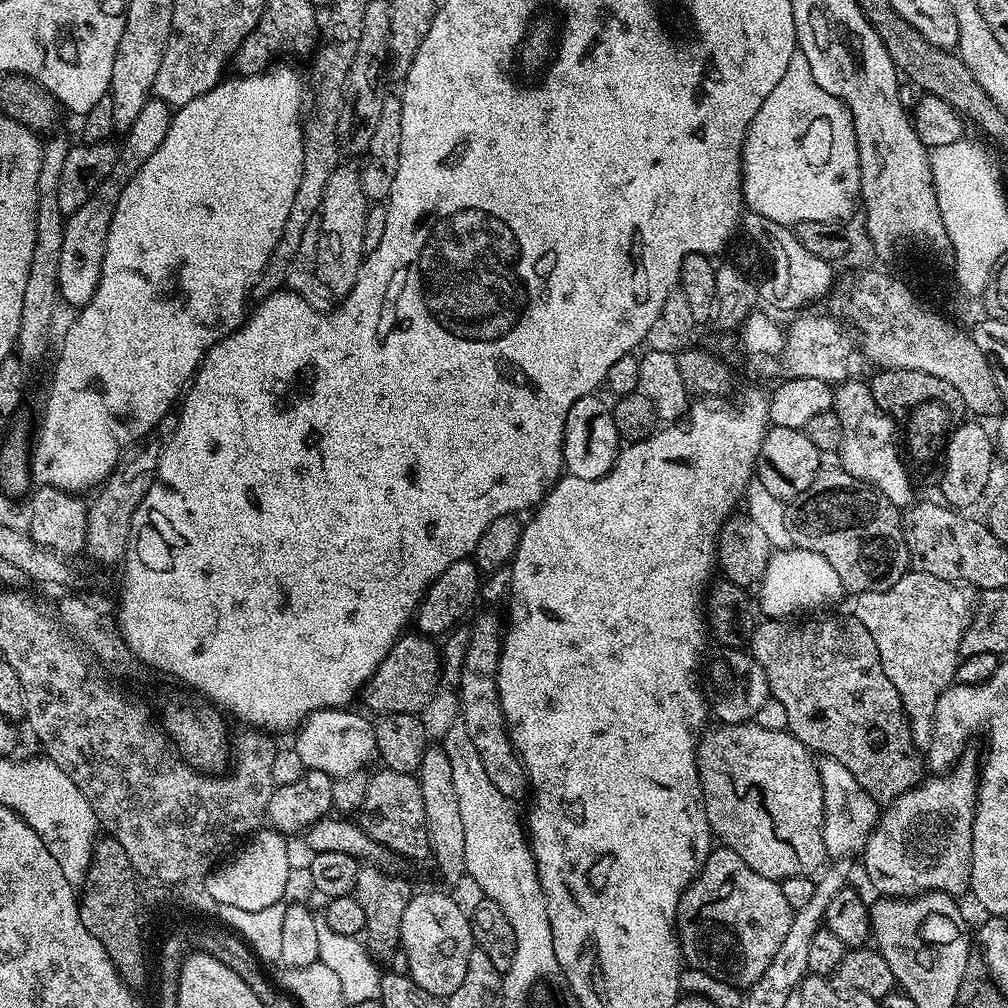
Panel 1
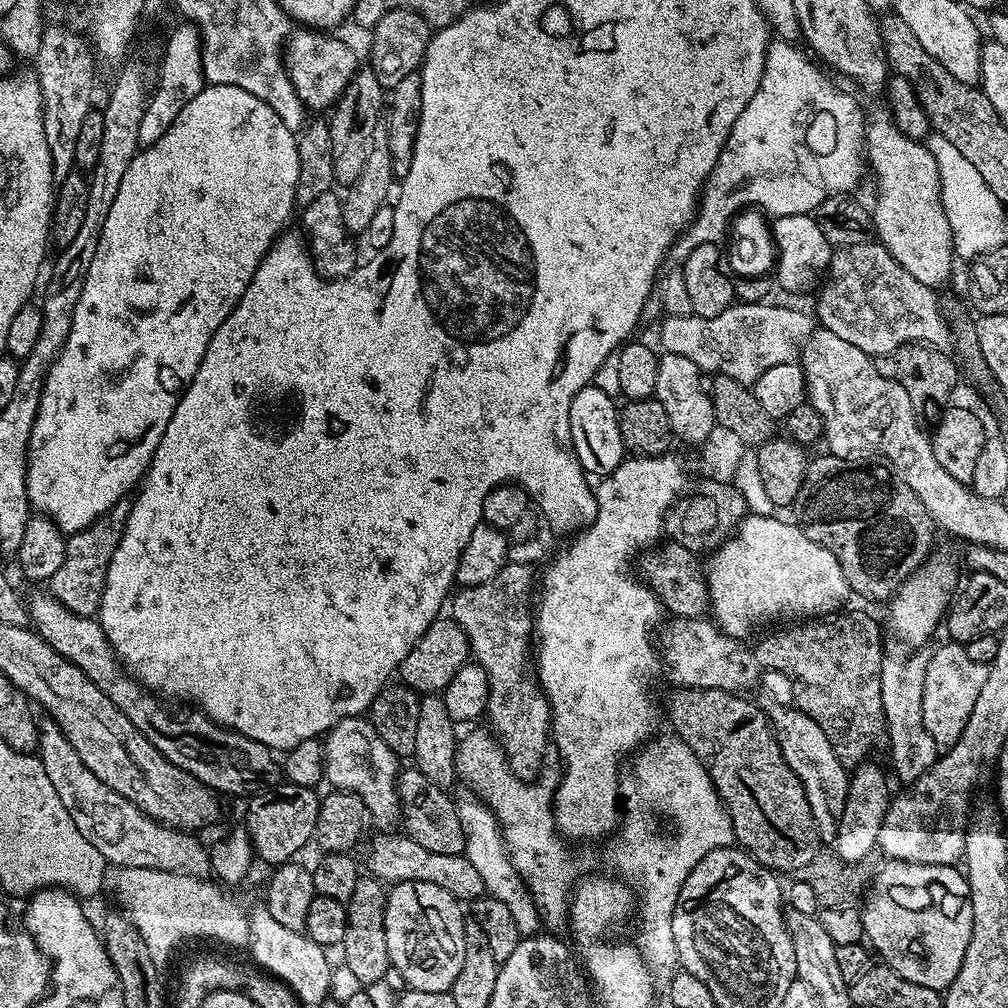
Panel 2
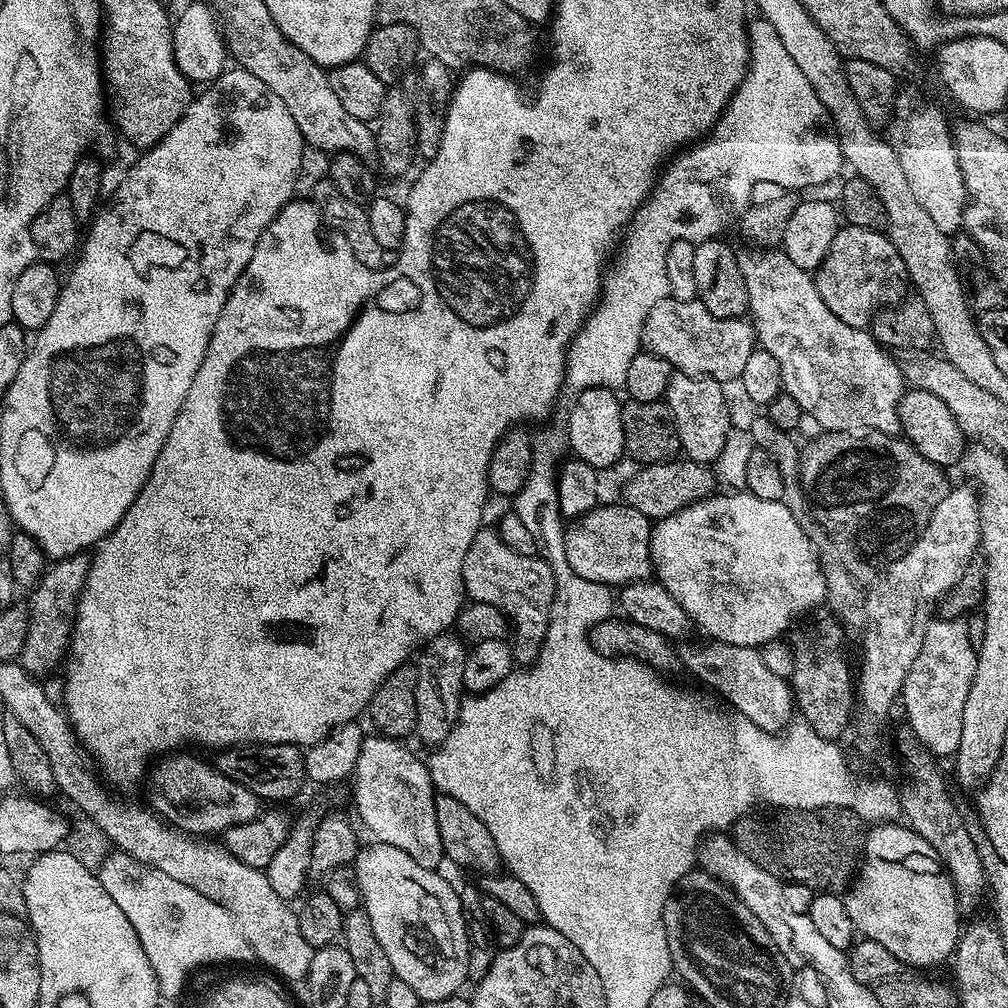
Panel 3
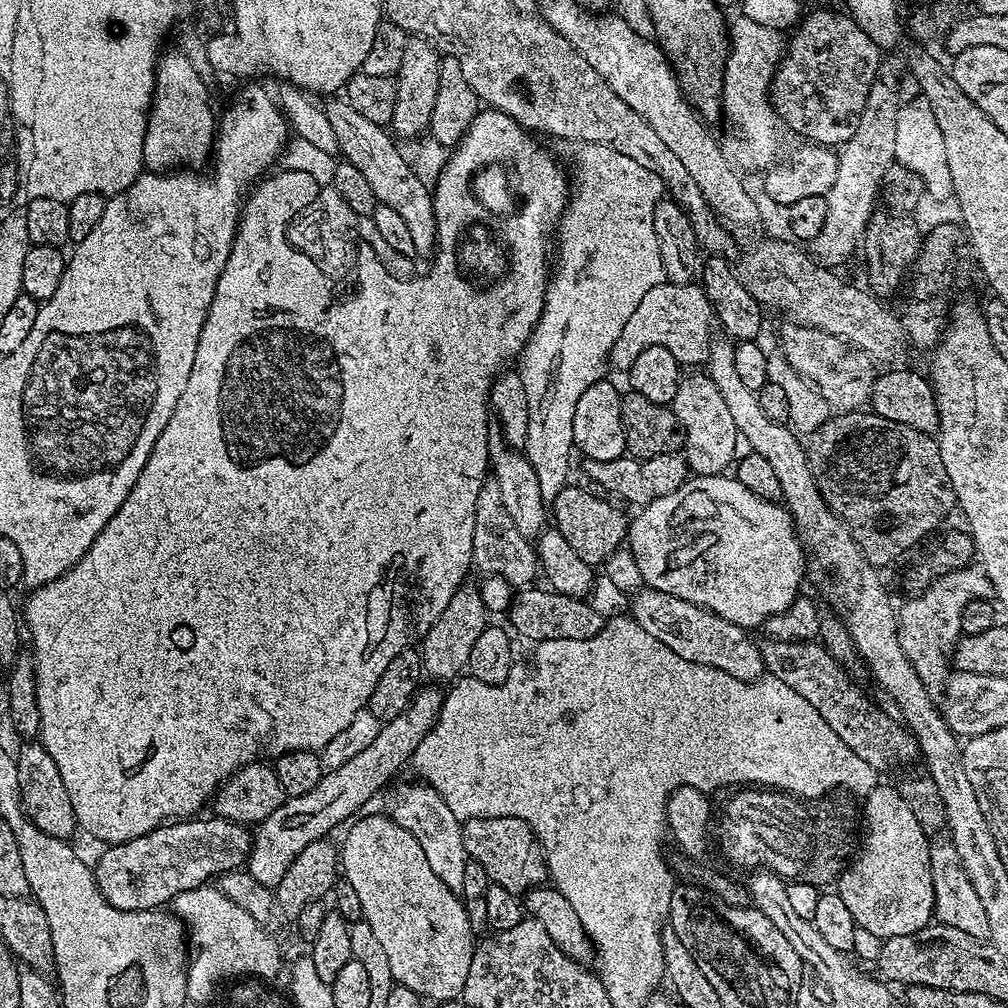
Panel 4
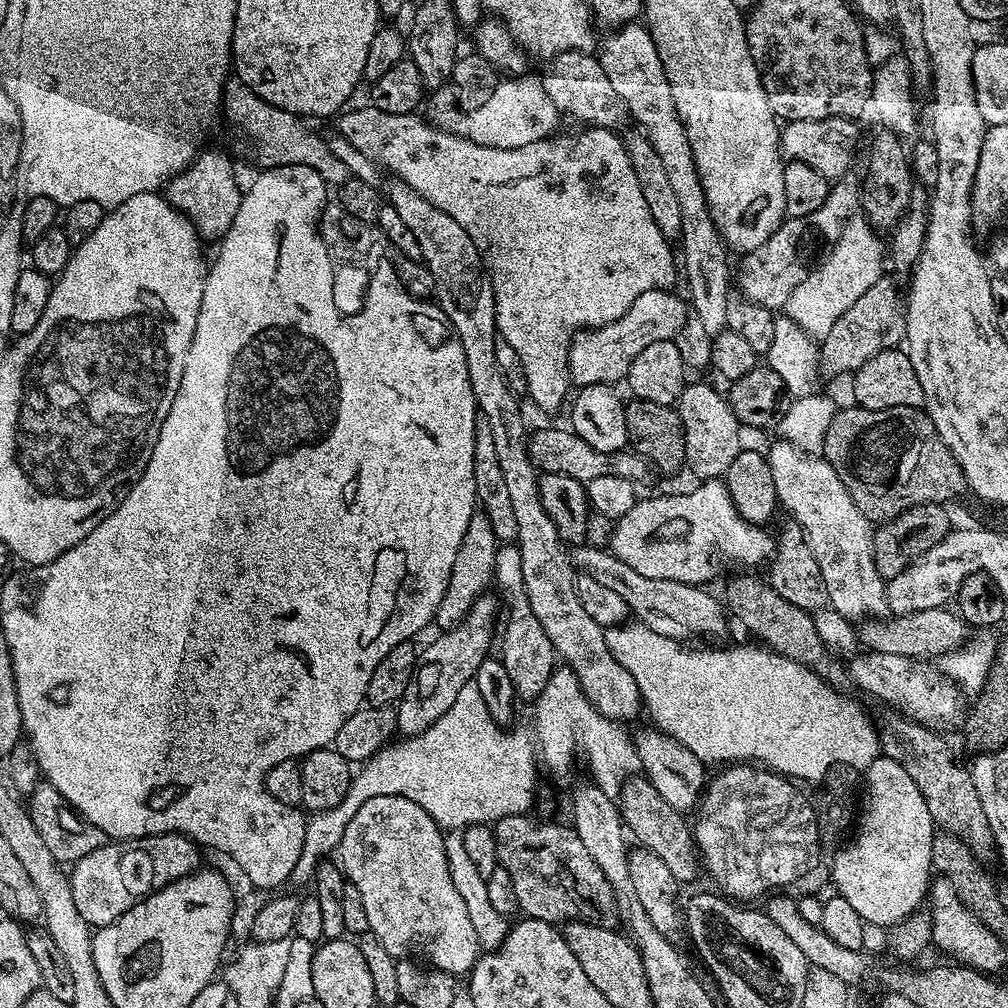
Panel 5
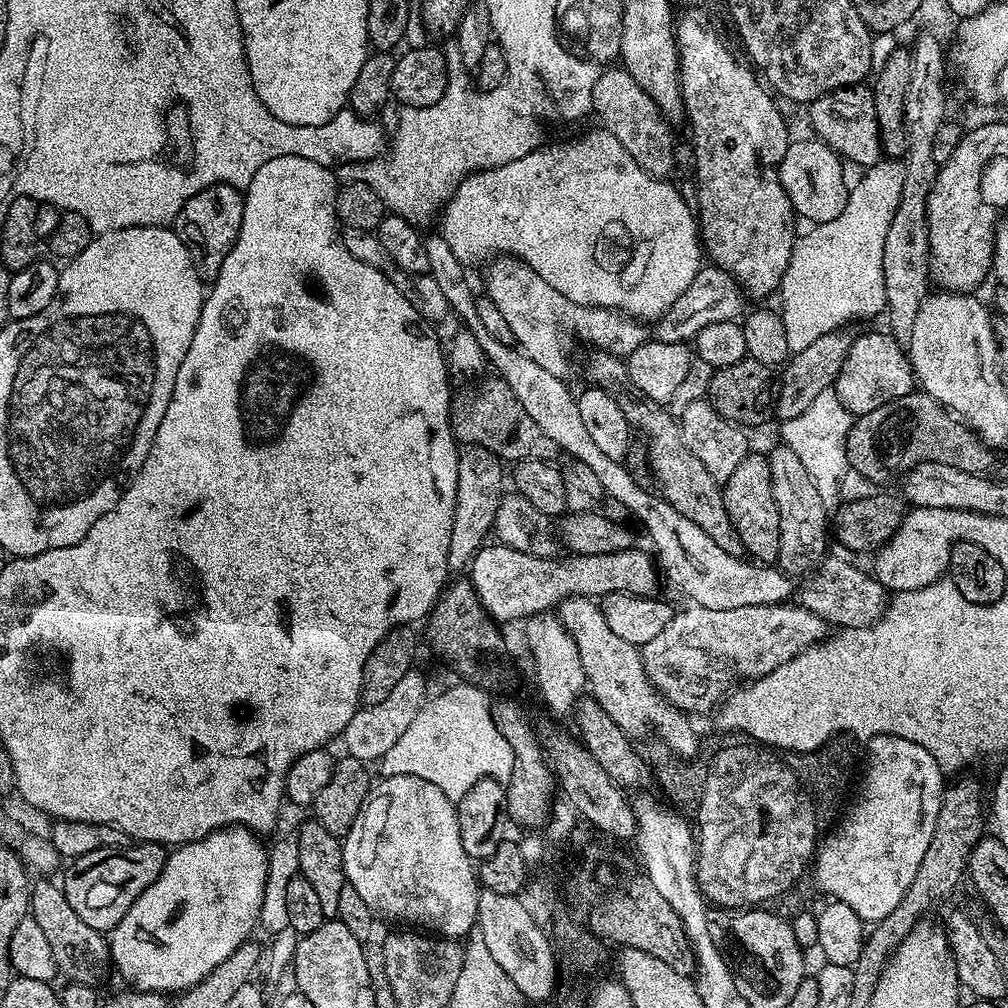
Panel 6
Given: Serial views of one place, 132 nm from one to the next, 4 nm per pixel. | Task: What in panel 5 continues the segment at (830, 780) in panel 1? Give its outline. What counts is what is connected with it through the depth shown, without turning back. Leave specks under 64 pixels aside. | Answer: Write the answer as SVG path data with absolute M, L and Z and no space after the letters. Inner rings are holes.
M586 542L571 549L570 559L577 573L596 579L609 590L615 590L625 600L629 613L657 634L688 642L691 636L704 636L707 632L720 632L724 628L725 605L717 597L716 601L708 593L707 587L662 578L646 578L630 570L630 566L626 566L626 562L622 562L608 548L592 548Z

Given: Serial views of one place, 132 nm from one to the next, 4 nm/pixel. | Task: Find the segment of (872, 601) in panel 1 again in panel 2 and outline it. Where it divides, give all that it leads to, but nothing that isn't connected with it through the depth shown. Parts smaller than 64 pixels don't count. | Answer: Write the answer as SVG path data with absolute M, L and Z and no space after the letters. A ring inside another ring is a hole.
M916 650L913 656L896 656L882 662L882 710L884 730L888 740L888 752L892 755L892 768L896 776L905 782L918 779L938 759L938 749L926 722L922 722L922 686L926 680L928 656Z

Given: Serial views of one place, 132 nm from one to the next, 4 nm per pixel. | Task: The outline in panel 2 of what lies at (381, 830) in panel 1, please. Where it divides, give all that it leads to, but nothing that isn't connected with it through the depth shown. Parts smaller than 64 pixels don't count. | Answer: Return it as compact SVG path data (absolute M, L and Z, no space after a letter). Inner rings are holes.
M408 766L397 775L396 789L400 795L402 828L409 838L418 842L418 846L426 846L426 850L434 850L434 854L463 853L464 831L456 809L457 801L451 800L441 785L430 782L430 778L414 766Z

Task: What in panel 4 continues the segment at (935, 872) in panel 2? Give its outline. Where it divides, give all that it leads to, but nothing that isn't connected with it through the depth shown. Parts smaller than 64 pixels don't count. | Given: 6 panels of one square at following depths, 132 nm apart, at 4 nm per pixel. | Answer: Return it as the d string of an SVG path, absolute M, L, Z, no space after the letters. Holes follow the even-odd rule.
M877 786L867 793L865 804L862 804L862 815L868 819L868 844L864 844L864 856L860 856L860 864L844 876L844 885L838 889L842 902L850 906L850 914L854 914L857 929L869 932L872 936L887 938L898 934L914 934L914 930L922 930L933 919L934 886L930 882L930 854L928 853L929 837L925 836L922 826L918 826L918 818L914 818L914 810L902 798L899 787L883 788Z

